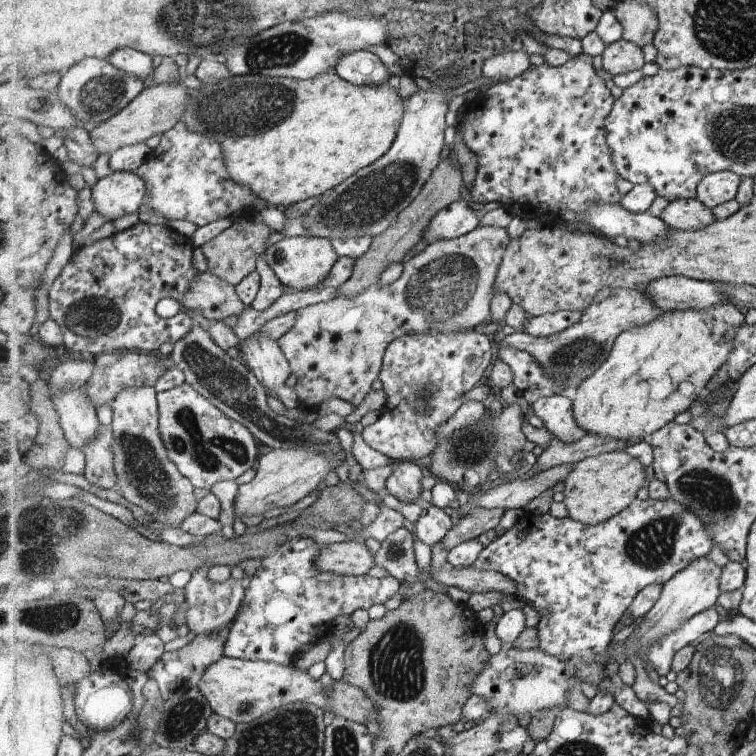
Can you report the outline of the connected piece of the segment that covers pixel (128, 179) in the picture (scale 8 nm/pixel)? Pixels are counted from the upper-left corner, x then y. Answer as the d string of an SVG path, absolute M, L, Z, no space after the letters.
M112 172L92 188L96 211L109 221L135 214L143 206L147 190L136 172Z

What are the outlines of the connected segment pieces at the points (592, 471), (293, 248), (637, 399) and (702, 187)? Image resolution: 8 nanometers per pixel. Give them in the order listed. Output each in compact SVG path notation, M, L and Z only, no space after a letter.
M615 448L611 451L591 456L579 461L575 470L564 482L564 506L569 517L581 520L583 524L601 524L629 508L635 499L639 488L645 482L645 467L641 460L631 456L626 450Z
M303 235L287 237L274 243L263 254L279 276L281 282L290 290L307 290L321 285L333 270L340 256L330 239Z
M733 303L729 304L717 304L715 308L709 308L709 310L673 310L672 312L665 311L660 316L657 316L656 320L653 320L651 324L645 324L645 326L637 326L633 330L623 332L621 336L616 340L613 350L607 359L607 362L603 366L599 367L599 370L592 374L588 379L584 380L584 383L576 390L574 398L575 402L575 418L577 422L587 430L588 434L599 434L599 436L605 436L605 438L615 440L635 440L643 441L660 431L661 428L667 426L670 422L673 422L681 412L685 410L689 411L692 404L706 393L706 386L709 384L709 380L716 375L716 372L720 370L721 366L729 360L729 354L735 350L737 330L743 326L745 322L745 311L740 309Z
M716 171L705 176L698 186L698 200L709 208L717 208L736 198L742 176L733 171Z

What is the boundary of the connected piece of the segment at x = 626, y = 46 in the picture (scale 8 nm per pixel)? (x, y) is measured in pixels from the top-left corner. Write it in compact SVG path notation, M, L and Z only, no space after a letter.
M623 38L608 44L602 54L602 68L614 76L637 72L645 62L643 49Z

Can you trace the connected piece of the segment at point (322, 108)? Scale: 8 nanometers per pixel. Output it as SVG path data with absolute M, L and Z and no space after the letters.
M335 70L325 72L309 80L295 80L289 77L270 77L263 75L233 75L229 80L221 80L217 84L203 83L201 88L193 90L193 97L189 100L189 108L185 108L184 115L180 122L185 122L193 132L205 132L215 136L217 140L225 146L225 156L228 157L229 176L237 180L239 184L249 186L263 201L269 206L277 207L282 210L291 204L303 202L311 196L321 196L337 185L344 183L345 180L357 174L362 168L377 162L385 156L393 146L393 142L399 134L400 127L404 124L405 102L399 96L397 90L389 84L365 84L357 85L349 80L345 80L336 73Z

